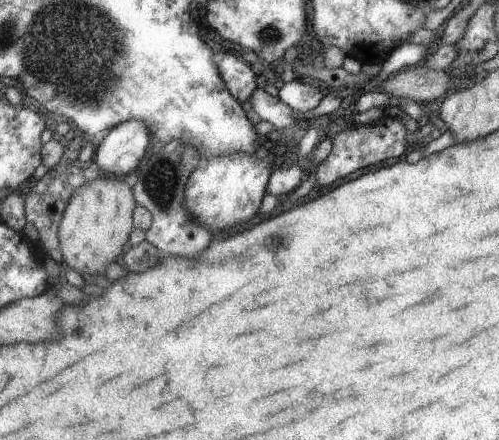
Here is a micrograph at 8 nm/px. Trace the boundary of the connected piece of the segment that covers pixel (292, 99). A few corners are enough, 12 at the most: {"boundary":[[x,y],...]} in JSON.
{"boundary":[[298,77],[278,97],[296,113],[318,107],[324,93]]}

